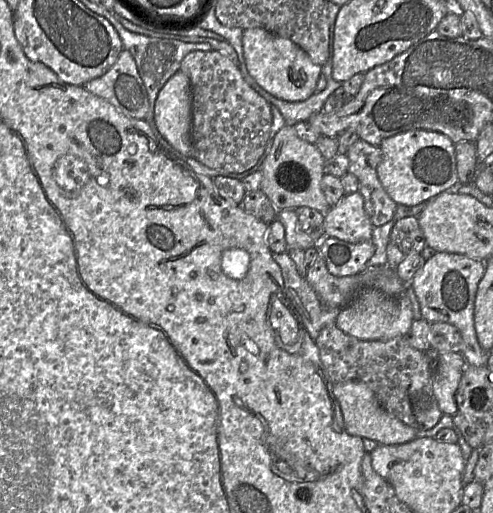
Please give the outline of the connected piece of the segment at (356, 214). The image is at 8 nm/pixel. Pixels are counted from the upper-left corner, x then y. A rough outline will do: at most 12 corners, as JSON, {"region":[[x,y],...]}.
{"region":[[358,191],[345,194],[324,218],[327,236],[370,241],[373,228]]}

